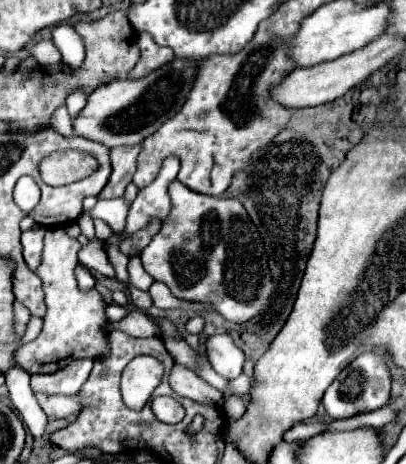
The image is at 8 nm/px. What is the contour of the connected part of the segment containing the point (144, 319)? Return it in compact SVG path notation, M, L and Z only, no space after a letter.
M141 310L129 312L129 314L125 316L125 320L117 322L115 326L117 326L119 330L129 332L131 336L139 336L139 338L153 338L153 336L159 336L159 334L161 334L161 330L159 330L159 326L155 324L155 320L153 320L149 314L141 312Z

